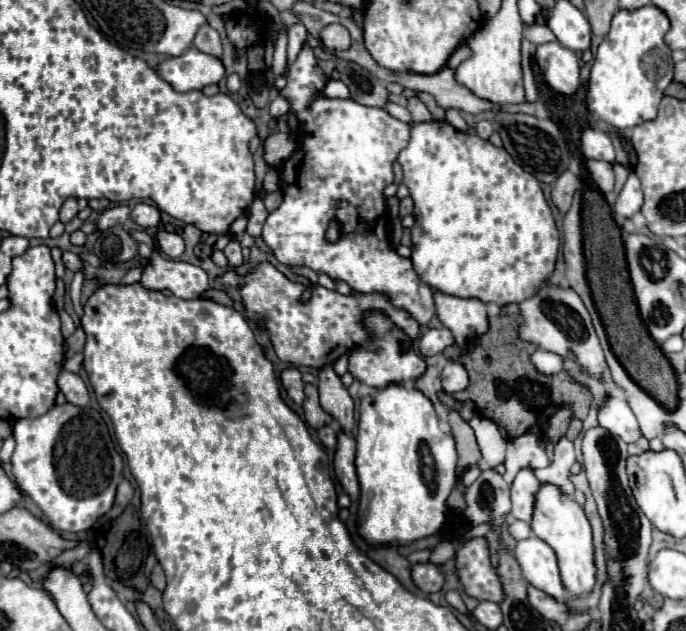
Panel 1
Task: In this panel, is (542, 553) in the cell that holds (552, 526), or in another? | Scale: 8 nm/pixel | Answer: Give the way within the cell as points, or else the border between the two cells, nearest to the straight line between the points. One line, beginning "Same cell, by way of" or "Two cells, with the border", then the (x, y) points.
Two cells, with the border (532, 534), (545, 541), (555, 551), (561, 581), (569, 597)

